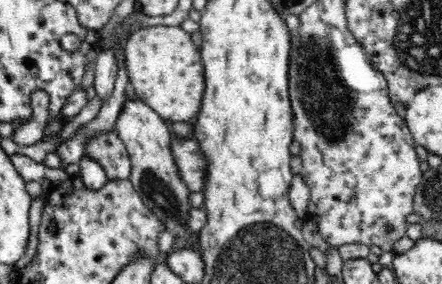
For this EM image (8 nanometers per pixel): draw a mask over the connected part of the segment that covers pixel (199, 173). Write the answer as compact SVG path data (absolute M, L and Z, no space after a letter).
M176 134L171 136L171 154L178 169L182 183L191 192L201 192L206 178L206 160L201 154L199 143L195 139L187 139Z

